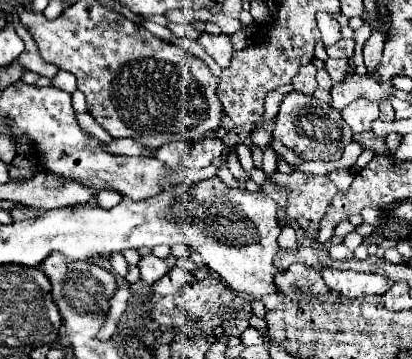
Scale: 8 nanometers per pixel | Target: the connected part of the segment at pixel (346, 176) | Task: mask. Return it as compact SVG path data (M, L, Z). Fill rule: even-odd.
M348 169L332 171L332 173L328 173L328 177L334 181L334 185L336 185L340 191L346 191L346 189L352 185L352 181L354 181L352 171L348 171Z

